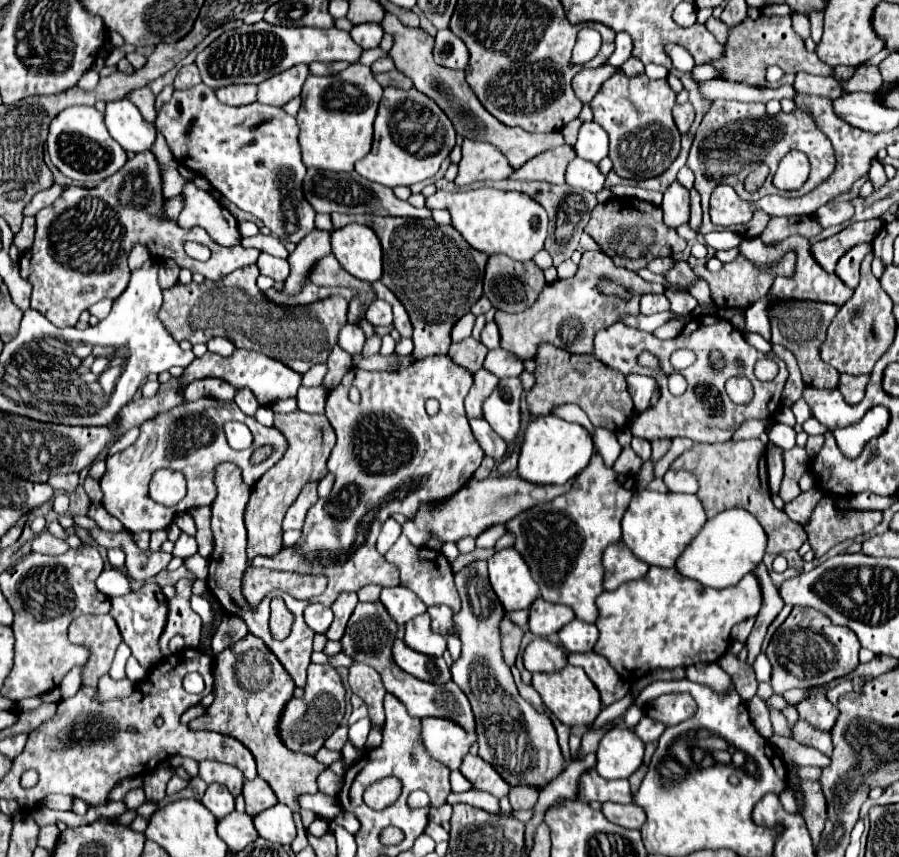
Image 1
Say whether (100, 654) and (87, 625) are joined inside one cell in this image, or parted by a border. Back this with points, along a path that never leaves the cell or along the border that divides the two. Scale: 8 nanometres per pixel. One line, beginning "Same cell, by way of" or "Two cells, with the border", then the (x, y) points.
Same cell, by way of (94, 640)

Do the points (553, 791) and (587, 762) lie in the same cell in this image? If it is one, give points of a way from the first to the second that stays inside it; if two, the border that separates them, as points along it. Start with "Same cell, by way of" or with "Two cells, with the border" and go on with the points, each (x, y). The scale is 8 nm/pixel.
Same cell, by way of (568, 774)

